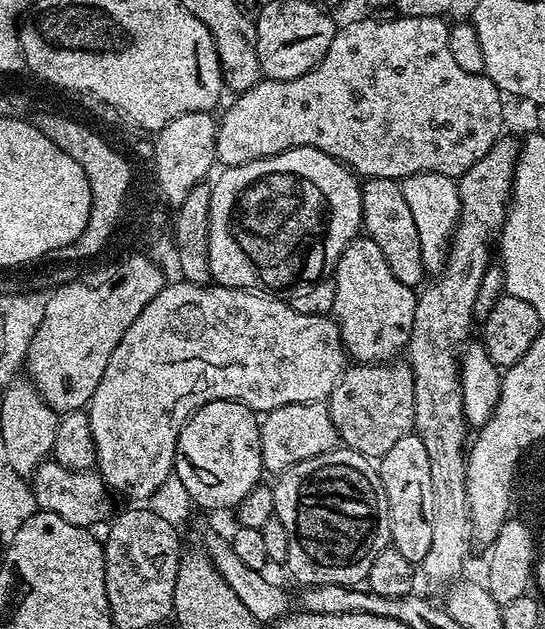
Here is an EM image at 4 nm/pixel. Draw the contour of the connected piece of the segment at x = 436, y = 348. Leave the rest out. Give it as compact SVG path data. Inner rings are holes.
M501 136L457 181L461 214L453 229L453 237L449 240L445 267L420 290L415 303L415 323L411 323L407 346L407 364L415 383L413 423L417 437L423 439L423 447L427 447L427 459L431 459L431 491L435 495L435 511L431 515L431 547L419 563L419 573L431 584L442 587L456 582L464 574L461 572L465 569L465 556L469 553L471 542L469 504L465 491L467 422L463 411L459 358L463 346L470 340L469 328L475 324L473 304L479 285L491 266L489 248L492 245L494 248L494 238L505 226L518 148L518 138Z

